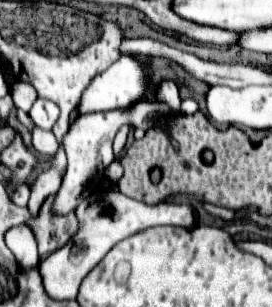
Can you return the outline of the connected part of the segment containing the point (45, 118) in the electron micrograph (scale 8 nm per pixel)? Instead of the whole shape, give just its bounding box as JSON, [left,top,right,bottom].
[30,98,60,130]

